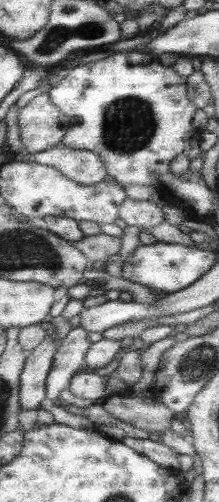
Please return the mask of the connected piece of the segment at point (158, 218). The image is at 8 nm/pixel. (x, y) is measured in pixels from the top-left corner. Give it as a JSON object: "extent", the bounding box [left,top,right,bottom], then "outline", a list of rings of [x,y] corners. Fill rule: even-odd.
{"extent":[119,197,165,232],"outline":[[[127,197],[120,206],[119,218],[129,226],[137,226],[148,232],[160,222],[165,221],[163,209],[152,201],[139,201]]]}

